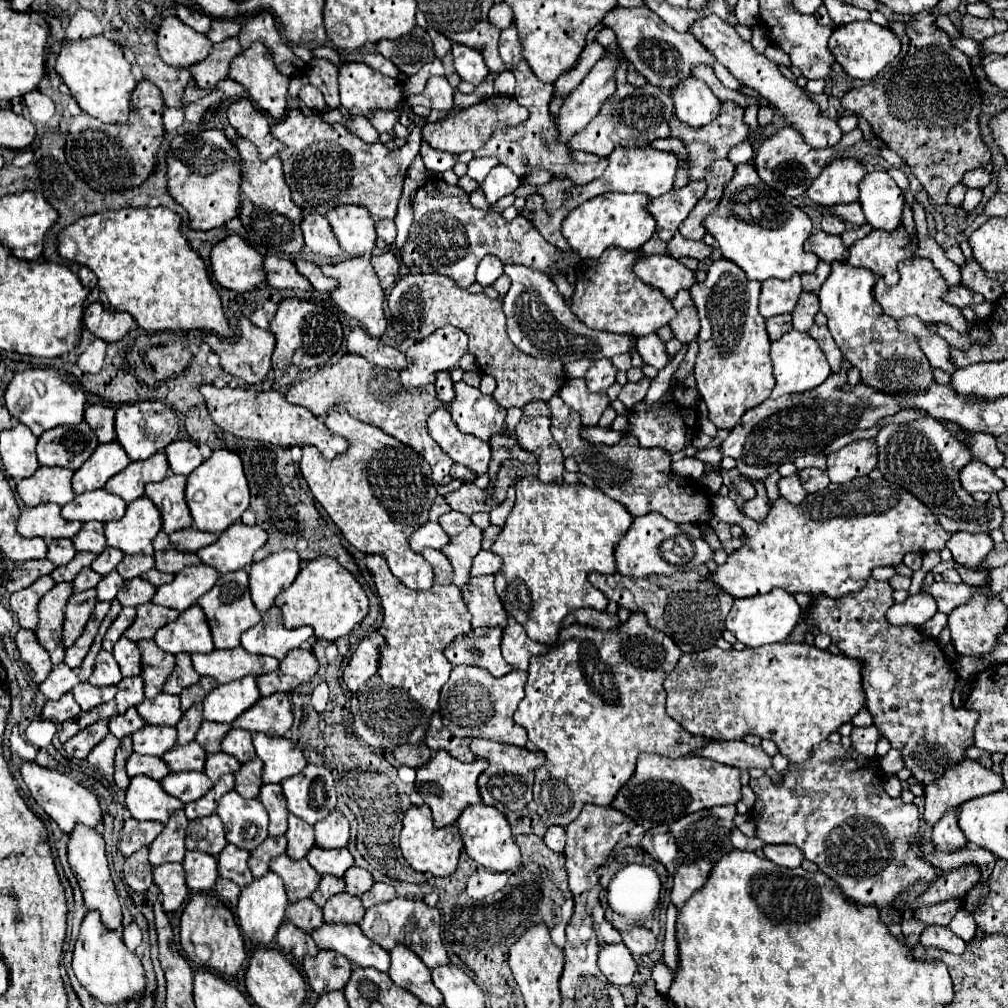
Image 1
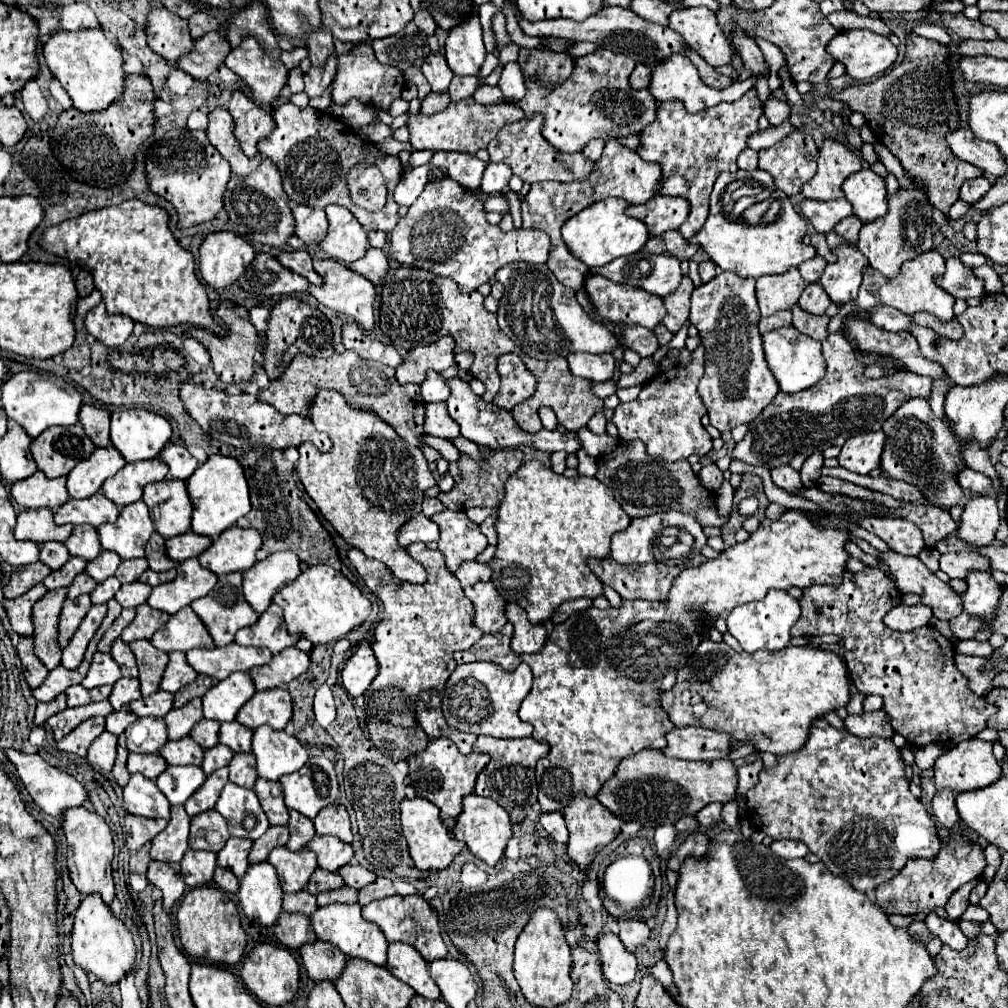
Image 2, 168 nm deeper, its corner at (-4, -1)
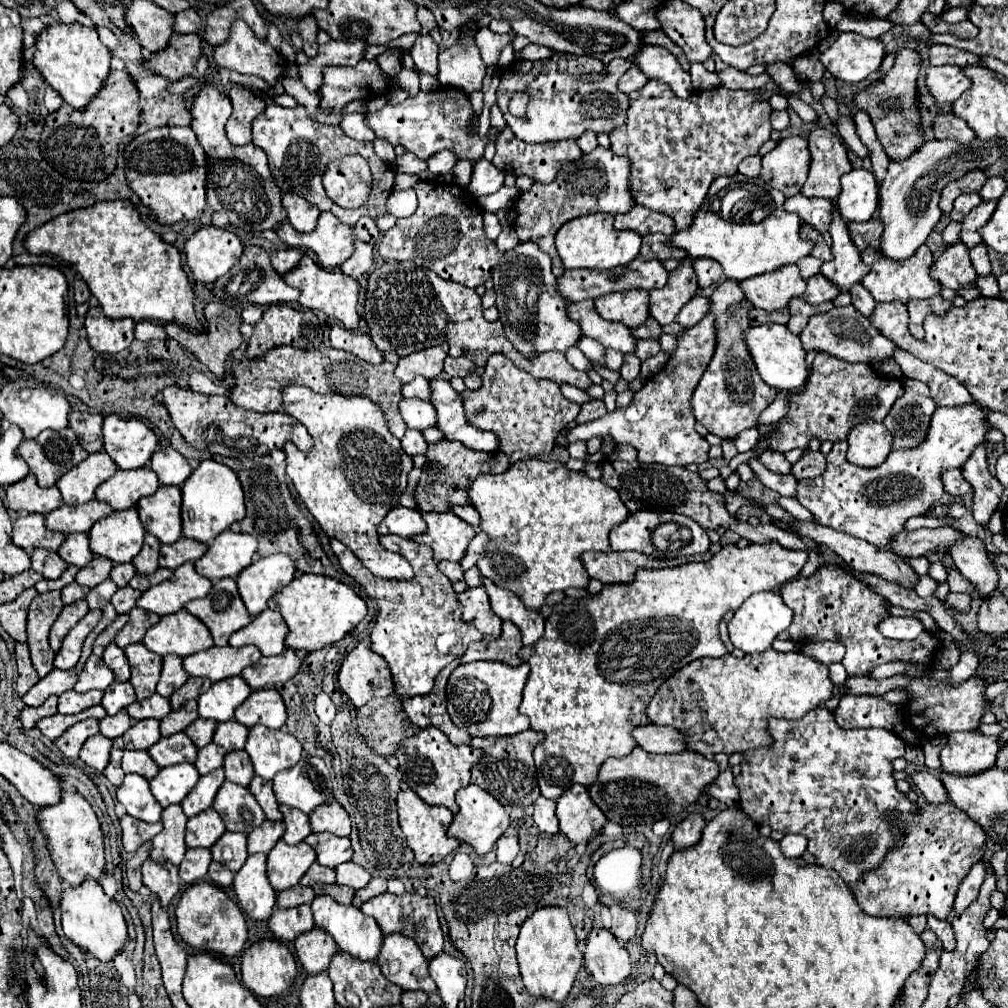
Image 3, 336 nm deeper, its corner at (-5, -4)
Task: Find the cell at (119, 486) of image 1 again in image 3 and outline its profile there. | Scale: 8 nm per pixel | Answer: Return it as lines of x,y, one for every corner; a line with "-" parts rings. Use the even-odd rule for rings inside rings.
141,467
137,471
117,471
111,479
101,483
95,491
99,501
111,505
111,509
121,511
135,507
141,497
149,497
157,491
159,479
149,467

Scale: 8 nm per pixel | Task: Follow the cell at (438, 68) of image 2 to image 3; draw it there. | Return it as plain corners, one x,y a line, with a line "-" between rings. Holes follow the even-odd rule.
419,35
415,45
411,47
409,55
413,57
415,67
421,73
429,73
437,77
437,43
431,39
431,35

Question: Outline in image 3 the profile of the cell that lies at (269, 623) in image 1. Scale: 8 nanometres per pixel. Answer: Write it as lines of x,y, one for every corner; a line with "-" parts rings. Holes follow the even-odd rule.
265,609
247,627
235,631
229,639
229,645
233,647
255,645
265,657
271,657
279,655
285,649
285,635
287,627
281,615
277,611

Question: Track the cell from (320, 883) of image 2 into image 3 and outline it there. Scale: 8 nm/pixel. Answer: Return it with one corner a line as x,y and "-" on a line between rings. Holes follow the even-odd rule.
317,861
307,869
307,873
299,881
301,885
315,885
315,883
335,883
335,869
323,867

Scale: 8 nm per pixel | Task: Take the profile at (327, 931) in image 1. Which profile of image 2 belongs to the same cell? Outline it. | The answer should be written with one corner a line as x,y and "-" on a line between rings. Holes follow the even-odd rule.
330,904
324,908
318,908
312,916
312,928
316,932
316,936
324,942
330,942
334,946
338,946
348,958
360,958
360,960
368,960
374,962
378,966
386,964
386,948
388,942
384,940
384,934
380,932
380,928
372,922
366,922
360,914
360,906
358,904

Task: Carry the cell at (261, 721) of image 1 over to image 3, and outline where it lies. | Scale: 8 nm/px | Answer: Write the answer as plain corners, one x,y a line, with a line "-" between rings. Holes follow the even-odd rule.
259,689
253,691
235,711
235,719
245,727
253,727
257,723
279,729
287,721
285,705
281,695
275,689

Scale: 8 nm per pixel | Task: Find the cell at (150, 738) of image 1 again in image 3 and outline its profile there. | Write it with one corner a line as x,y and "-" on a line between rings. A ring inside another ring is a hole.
143,719
137,721
131,729
125,731
123,743
125,749
141,749
147,751
151,745
155,745
161,739
159,735
159,721
157,719

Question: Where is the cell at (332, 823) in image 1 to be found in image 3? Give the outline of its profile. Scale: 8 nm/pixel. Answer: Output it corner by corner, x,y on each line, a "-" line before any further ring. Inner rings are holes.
327,799
327,803
317,807
317,811
311,811
309,823
315,833
327,831
337,837
349,837
349,833
351,833
349,815
335,799

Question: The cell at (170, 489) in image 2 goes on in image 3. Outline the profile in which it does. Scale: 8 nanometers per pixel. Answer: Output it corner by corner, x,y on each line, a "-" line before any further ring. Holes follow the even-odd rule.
161,485
153,495
143,497
137,503
137,511
145,531
155,535
161,543
175,543
181,537
181,489
179,487

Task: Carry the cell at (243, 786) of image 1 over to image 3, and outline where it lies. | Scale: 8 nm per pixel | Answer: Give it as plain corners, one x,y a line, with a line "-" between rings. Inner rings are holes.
231,751
225,755
225,761
223,761
223,769
225,769
225,777
233,783
239,783
239,785
249,785
251,777
253,777
253,765
251,765
251,759
245,751

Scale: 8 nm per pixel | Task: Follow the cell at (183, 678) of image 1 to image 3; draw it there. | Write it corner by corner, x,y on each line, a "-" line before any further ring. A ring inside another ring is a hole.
165,655
163,657
161,679
157,683
157,693
163,695
163,697
171,697
171,693
175,689
179,689
187,679
189,679
189,675
181,667
181,657
177,657
177,655

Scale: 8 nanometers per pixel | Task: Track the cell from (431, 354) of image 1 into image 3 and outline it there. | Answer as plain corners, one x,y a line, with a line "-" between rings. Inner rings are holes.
437,345
437,347
429,347
417,353
411,353
403,359
399,359
395,375
403,381
409,383
413,381
413,377
421,375
425,379
435,379
441,371
443,371
443,359
447,357
449,345

